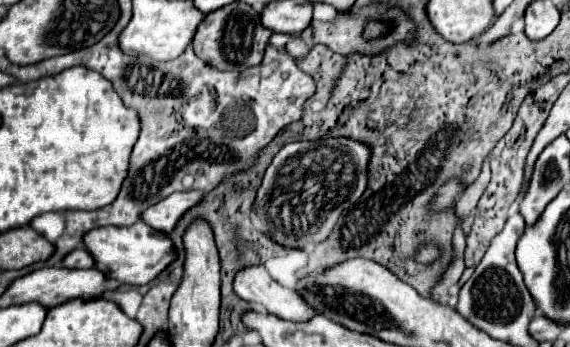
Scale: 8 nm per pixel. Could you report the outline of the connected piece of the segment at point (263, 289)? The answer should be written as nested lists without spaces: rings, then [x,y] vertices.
[[[250,266],[236,274],[234,290],[240,298],[256,304],[264,314],[280,316],[282,320],[304,322],[318,312],[308,308],[308,302],[292,288],[280,286],[264,266]]]

